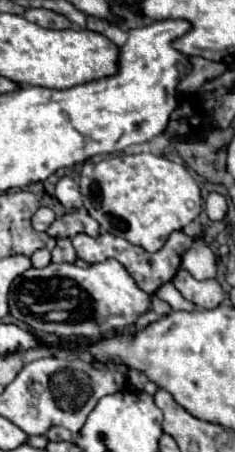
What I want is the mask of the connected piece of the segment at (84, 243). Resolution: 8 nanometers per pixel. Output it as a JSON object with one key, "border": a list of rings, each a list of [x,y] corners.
{"border":[[[173,231],[165,243],[165,247],[151,255],[147,253],[143,247],[137,247],[137,245],[131,245],[127,239],[121,239],[121,237],[115,237],[115,235],[109,235],[109,233],[103,233],[99,237],[89,237],[85,233],[79,233],[73,237],[73,247],[77,251],[77,257],[87,261],[87,263],[99,263],[99,261],[105,261],[109,257],[117,259],[121,265],[125,265],[125,269],[129,271],[129,275],[135,279],[135,283],[147,291],[147,293],[155,293],[163,283],[171,281],[173,275],[179,271],[179,265],[181,265],[181,255],[185,253],[185,249],[193,243],[191,237],[187,237],[183,231]]]}

